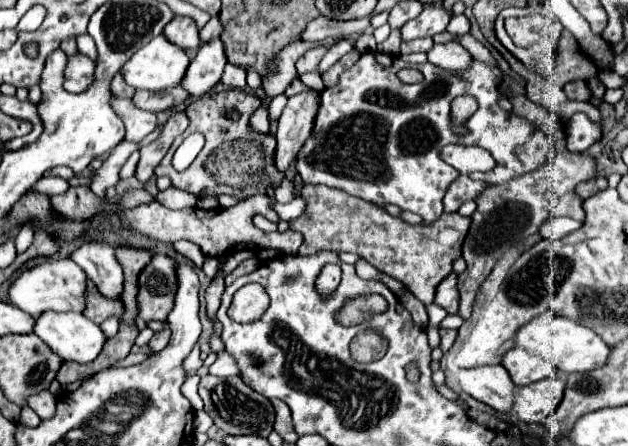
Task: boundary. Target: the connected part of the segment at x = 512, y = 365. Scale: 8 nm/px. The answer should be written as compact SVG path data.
M516 346L510 352L506 352L502 358L502 366L510 372L512 382L516 386L526 386L530 382L546 378L562 378L566 382L566 378L559 375L560 370L552 362L538 358L538 354L532 354L522 346Z

